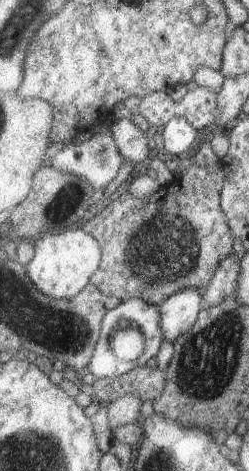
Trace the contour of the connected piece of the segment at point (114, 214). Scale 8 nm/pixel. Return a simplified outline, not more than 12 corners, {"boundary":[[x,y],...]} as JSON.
{"boundary":[[220,162],[81,226],[90,282],[160,305],[205,289],[233,247]]}

